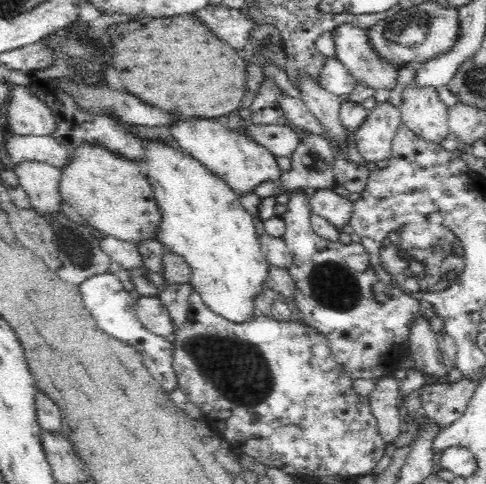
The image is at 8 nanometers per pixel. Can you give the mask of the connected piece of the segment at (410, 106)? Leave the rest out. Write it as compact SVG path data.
M410 82L403 90L400 115L403 124L426 141L439 144L450 132L448 109L433 87L416 87Z

